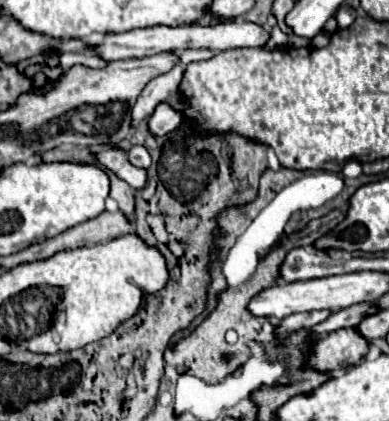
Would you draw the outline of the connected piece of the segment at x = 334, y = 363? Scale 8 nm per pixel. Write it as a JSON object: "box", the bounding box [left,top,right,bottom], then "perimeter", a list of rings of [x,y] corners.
{"box":[308,327,370,373],"perimeter":[[[356,327],[338,329],[314,341],[308,363],[320,371],[332,373],[338,367],[348,367],[358,363],[368,353],[368,349],[370,343],[366,341],[366,337],[358,333]]]}

